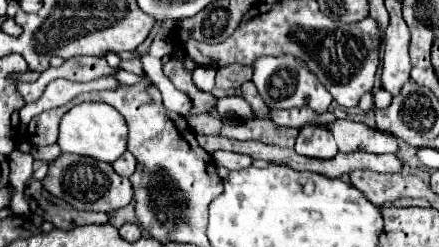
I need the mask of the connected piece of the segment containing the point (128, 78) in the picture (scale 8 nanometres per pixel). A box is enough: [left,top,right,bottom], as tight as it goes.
[114,69,149,86]

